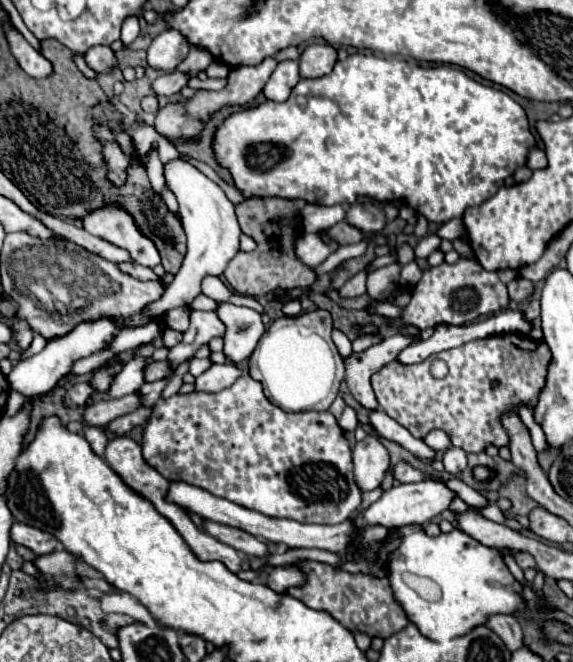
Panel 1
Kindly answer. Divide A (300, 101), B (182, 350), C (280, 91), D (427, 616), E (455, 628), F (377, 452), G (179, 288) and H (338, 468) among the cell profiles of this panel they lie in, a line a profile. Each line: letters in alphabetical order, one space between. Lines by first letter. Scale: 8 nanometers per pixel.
A
B
C
D E
F
G
H

